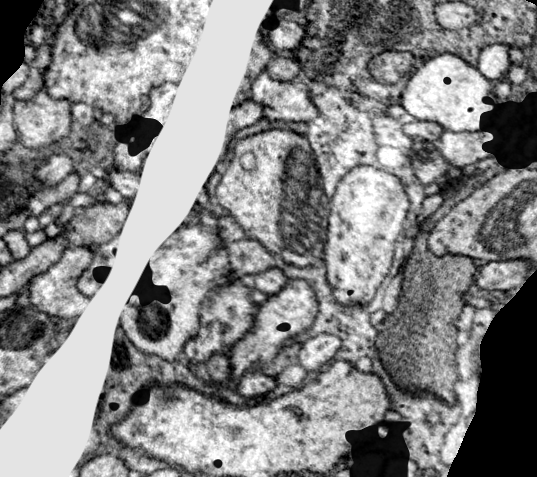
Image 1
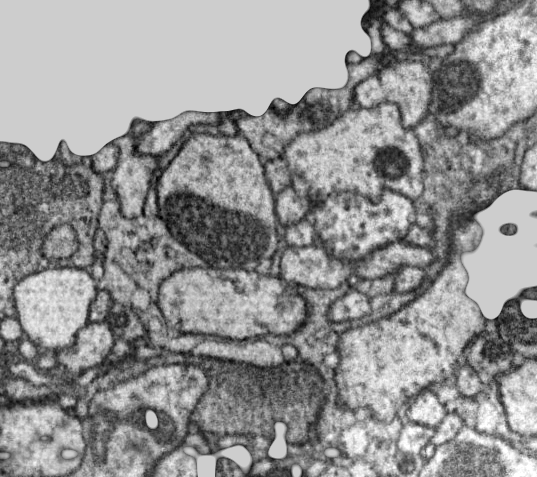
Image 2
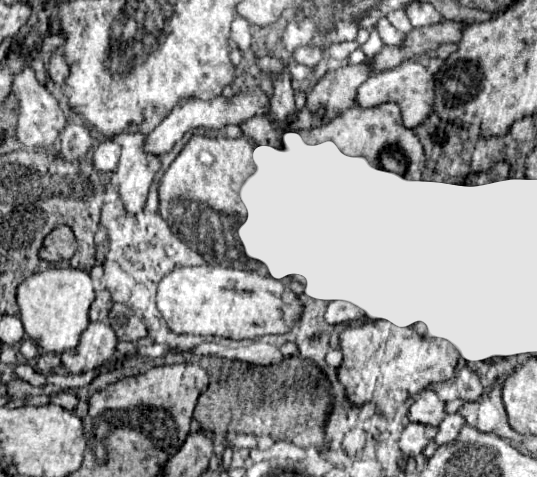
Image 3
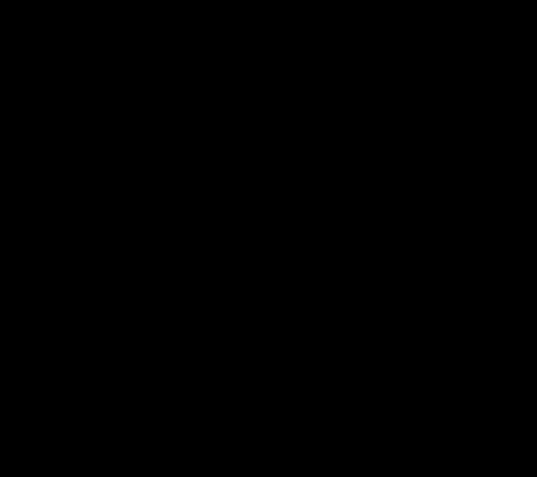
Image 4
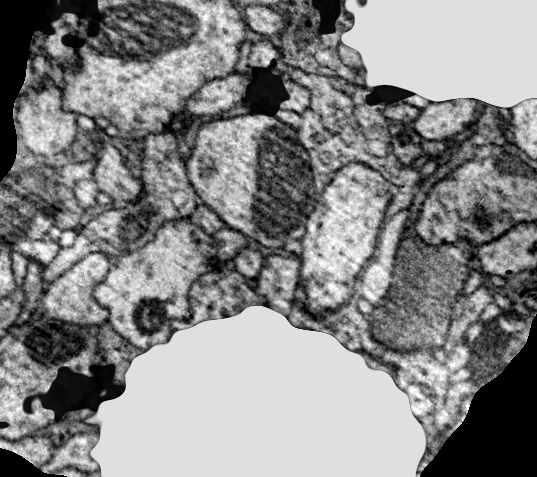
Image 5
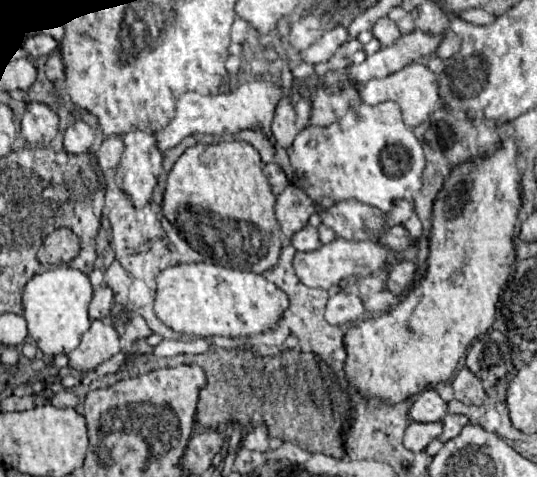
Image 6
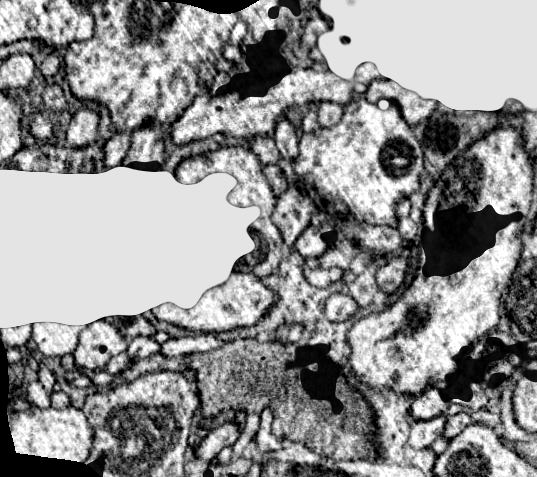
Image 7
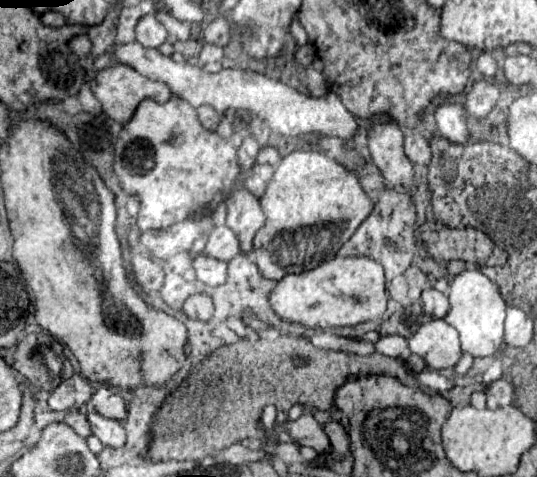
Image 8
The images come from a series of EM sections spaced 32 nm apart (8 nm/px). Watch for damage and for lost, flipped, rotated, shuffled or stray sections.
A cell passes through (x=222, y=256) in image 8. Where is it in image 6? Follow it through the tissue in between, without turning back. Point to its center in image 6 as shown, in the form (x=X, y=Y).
(x=306, y=241)

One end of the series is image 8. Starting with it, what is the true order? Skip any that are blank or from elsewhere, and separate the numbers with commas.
8, 7, 6, 1, 3, 2, 5

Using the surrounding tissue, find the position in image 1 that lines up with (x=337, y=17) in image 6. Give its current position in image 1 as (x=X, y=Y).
(x=25, y=193)

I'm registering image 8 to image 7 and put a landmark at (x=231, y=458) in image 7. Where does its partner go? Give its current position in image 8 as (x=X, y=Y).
(x=305, y=458)

